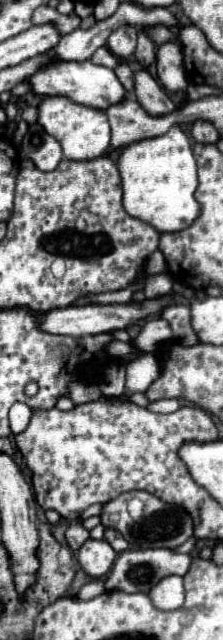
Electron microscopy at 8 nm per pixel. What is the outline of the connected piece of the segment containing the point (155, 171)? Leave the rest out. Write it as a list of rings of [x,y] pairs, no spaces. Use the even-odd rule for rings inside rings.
[[[175,124],[167,134],[133,142],[121,150],[119,174],[123,186],[123,206],[133,218],[151,224],[157,232],[179,232],[201,214],[195,190],[199,184],[193,148],[183,130]]]

